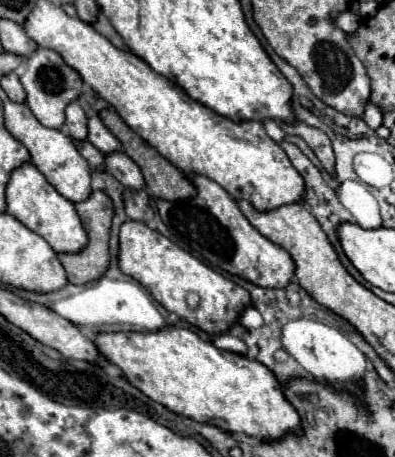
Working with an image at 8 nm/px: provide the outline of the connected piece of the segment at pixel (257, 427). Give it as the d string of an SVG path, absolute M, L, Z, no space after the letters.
M167 326L159 332L115 332L115 334L99 334L97 338L99 352L111 364L119 366L125 378L139 388L151 400L163 404L171 412L179 416L193 418L201 424L211 424L221 428L223 432L247 434L257 440L281 440L287 434L301 434L301 418L293 404L285 398L283 386L277 382L275 374L261 366L261 362L251 360L241 354L233 354L227 350L219 350L213 342L201 340L193 330Z

